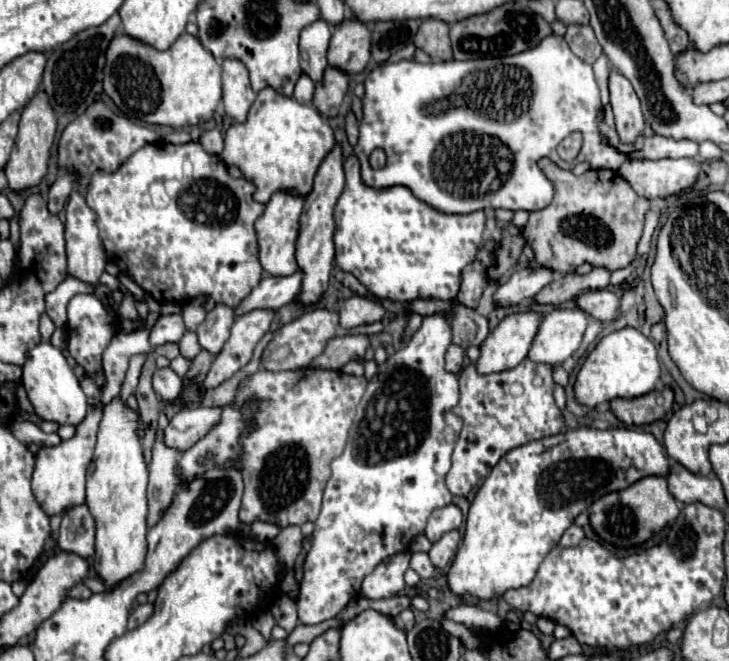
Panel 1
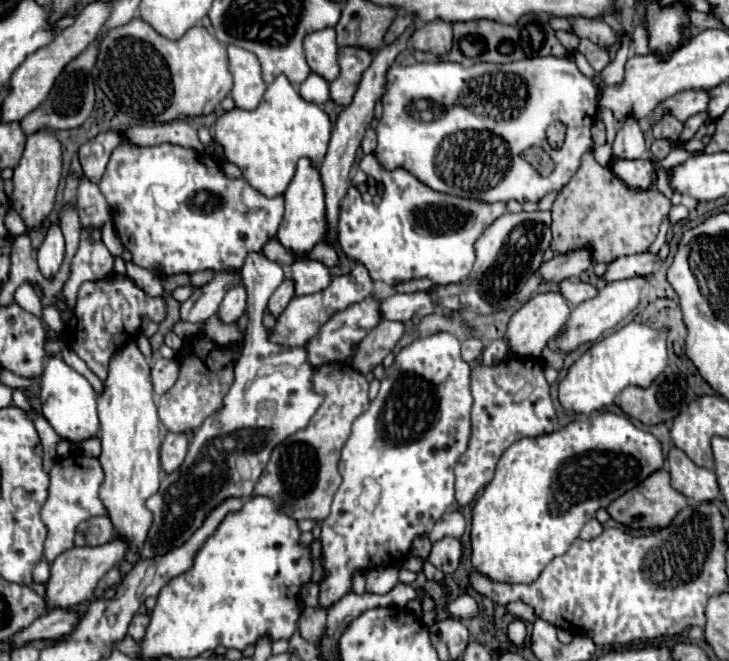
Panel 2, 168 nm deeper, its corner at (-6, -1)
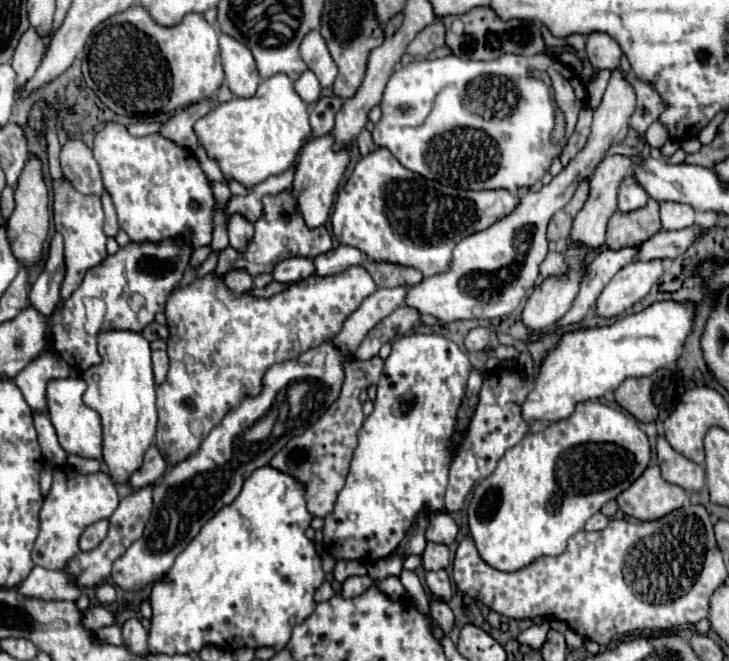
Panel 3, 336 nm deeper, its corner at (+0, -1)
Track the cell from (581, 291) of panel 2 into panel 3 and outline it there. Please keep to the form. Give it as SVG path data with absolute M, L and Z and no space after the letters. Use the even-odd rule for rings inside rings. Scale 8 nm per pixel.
M548 252L548 256L546 256L546 260L542 262L542 266L540 266L540 274L544 276L544 278L548 278L548 276L556 276L556 274L562 274L562 272L566 272L566 260L564 260L564 254L560 254L560 252Z

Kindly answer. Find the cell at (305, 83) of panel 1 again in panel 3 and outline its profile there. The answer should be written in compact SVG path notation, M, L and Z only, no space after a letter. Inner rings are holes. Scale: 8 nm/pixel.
M306 70L306 72L294 82L294 88L296 88L296 92L300 94L300 98L302 98L306 104L318 102L320 92L322 92L318 78L316 78L310 70Z

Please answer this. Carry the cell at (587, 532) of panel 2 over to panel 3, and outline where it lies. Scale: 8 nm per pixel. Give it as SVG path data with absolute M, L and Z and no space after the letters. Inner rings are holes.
M596 512L592 518L588 518L584 528L586 530L602 530L602 528L608 526L608 522L610 522L610 518L606 518L602 512Z

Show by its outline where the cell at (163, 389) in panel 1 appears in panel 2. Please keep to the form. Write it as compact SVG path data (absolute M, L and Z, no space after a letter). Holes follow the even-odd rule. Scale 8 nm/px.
M156 358L152 362L152 384L154 384L154 392L158 396L166 394L176 384L178 372L180 372L180 366L178 366L176 360Z

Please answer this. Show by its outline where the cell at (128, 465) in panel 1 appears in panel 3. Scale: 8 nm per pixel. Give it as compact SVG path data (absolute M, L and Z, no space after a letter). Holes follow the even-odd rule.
M102 330L98 334L98 352L102 362L88 368L82 380L88 384L84 404L96 410L104 428L104 462L116 484L126 484L130 474L142 464L144 452L152 446L156 436L156 384L152 376L150 342L132 330Z

